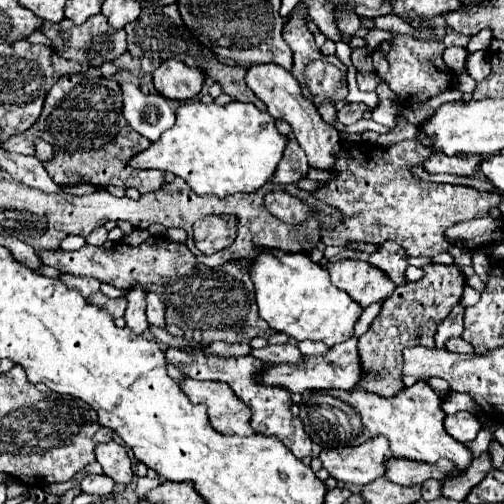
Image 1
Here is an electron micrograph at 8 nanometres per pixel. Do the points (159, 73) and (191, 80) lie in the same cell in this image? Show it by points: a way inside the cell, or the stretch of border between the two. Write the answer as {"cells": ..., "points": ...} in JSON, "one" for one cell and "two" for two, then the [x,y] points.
{"cells":"one","points":[[175,74]]}

